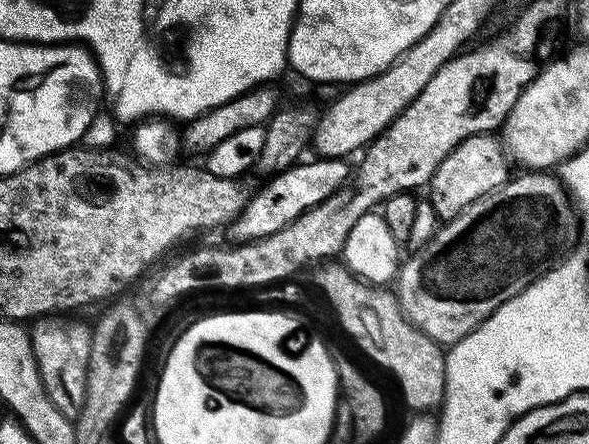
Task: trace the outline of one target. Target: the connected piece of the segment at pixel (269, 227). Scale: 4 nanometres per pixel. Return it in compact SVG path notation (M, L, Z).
M319 158L317 162L300 162L296 165L291 165L286 171L276 173L267 183L265 188L261 189L256 195L255 193L248 199L248 204L243 209L238 219L231 222L229 231L234 241L246 242L249 240L257 240L261 237L267 237L271 233L276 233L277 230L283 229L285 225L291 224L303 212L307 212L313 206L320 204L329 196L345 184L350 177L351 169L346 165L347 162L341 158Z

